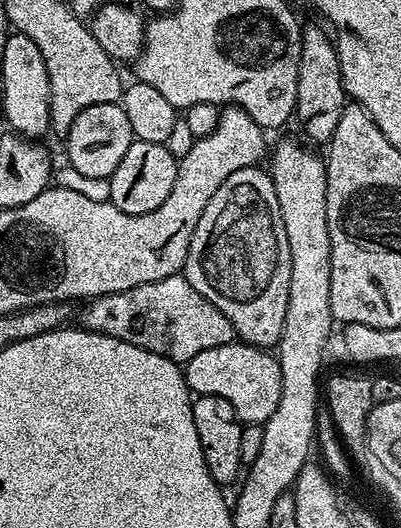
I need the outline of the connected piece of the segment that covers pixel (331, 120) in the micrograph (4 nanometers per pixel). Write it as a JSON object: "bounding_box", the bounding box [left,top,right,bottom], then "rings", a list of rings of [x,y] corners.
{"bounding_box":[295,28,348,146],"rings":[[[319,28],[302,29],[303,49],[297,66],[297,102],[295,116],[303,127],[303,132],[316,145],[323,146],[330,141],[333,130],[337,130],[337,121],[341,119],[344,104],[348,103],[347,91],[343,88],[339,52],[335,41]]]}

